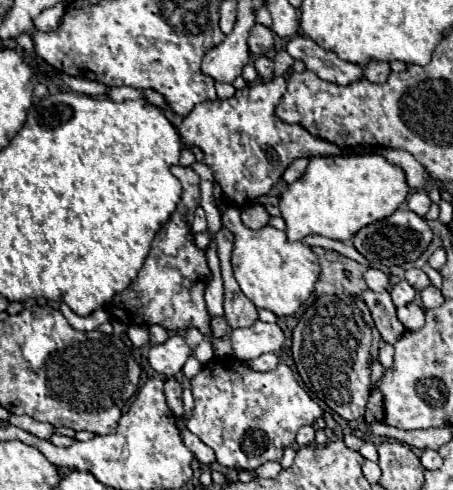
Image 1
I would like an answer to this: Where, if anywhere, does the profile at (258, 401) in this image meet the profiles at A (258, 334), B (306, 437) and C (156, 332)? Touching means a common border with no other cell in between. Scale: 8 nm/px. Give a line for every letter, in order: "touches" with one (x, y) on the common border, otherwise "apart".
A: touches (239, 359)
B: touches (297, 431)
C: apart

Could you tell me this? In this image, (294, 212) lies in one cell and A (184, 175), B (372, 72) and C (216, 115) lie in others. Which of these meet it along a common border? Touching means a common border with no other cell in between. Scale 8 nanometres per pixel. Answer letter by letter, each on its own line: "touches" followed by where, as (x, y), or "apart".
A: apart
B: apart
C: touches (325, 155)

